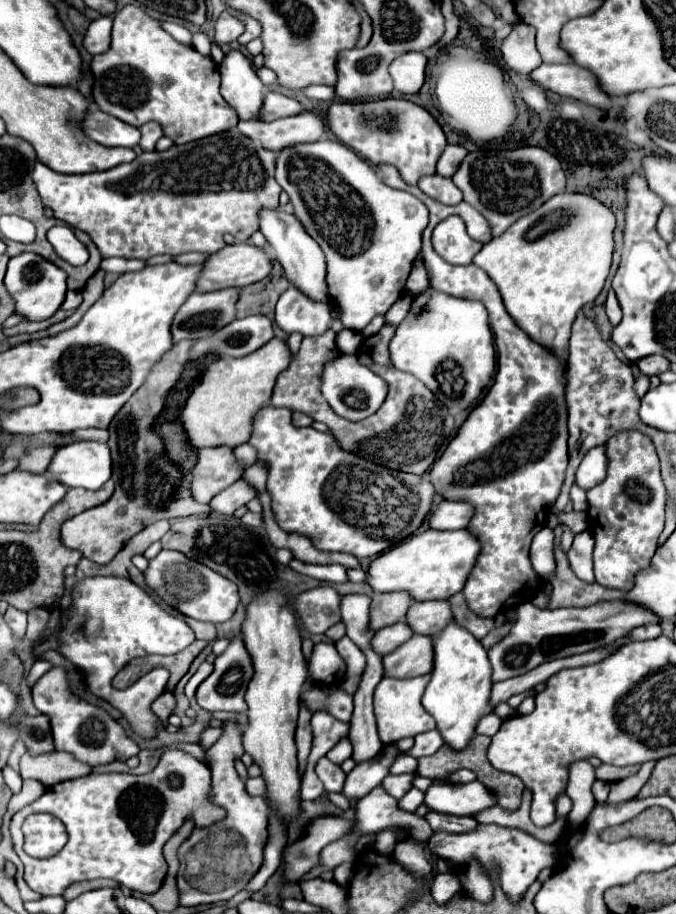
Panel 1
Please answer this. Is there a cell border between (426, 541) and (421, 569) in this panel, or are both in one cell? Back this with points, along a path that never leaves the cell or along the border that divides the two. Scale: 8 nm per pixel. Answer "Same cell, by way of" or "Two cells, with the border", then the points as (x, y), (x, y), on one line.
Same cell, by way of (423, 555)

